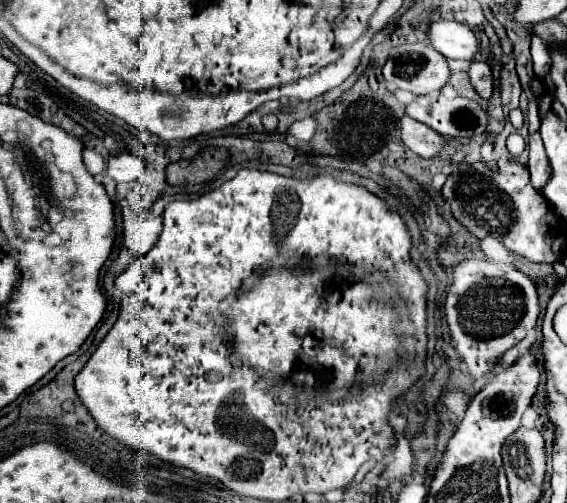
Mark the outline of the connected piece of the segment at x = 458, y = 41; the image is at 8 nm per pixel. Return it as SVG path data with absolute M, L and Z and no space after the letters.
M438 20L430 26L430 42L432 46L444 54L448 60L474 60L478 38L466 24L450 22L450 20Z

